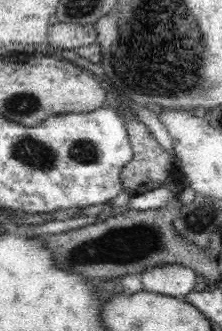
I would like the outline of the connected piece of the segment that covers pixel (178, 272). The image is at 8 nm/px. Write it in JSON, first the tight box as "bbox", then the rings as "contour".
{"bbox":[140,264,197,298],"contour":[[[179,264],[157,266],[140,273],[142,287],[147,292],[183,298],[195,285],[197,274]]]}

